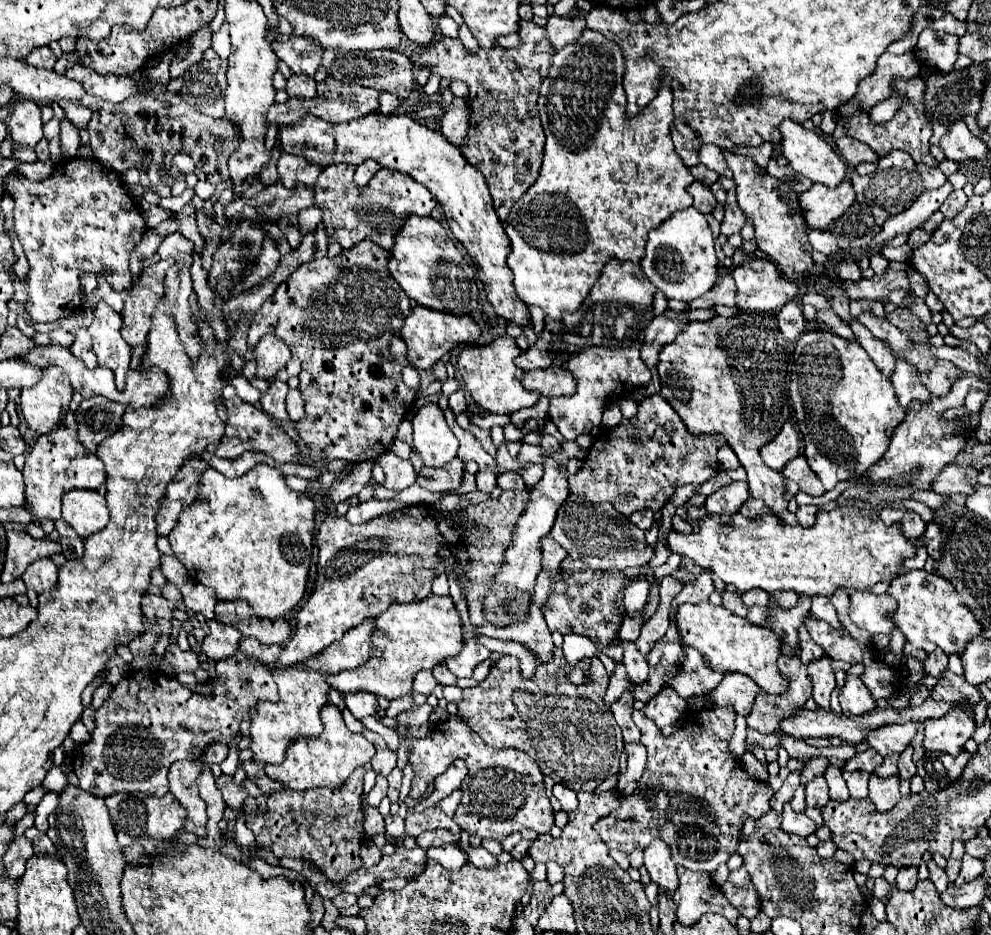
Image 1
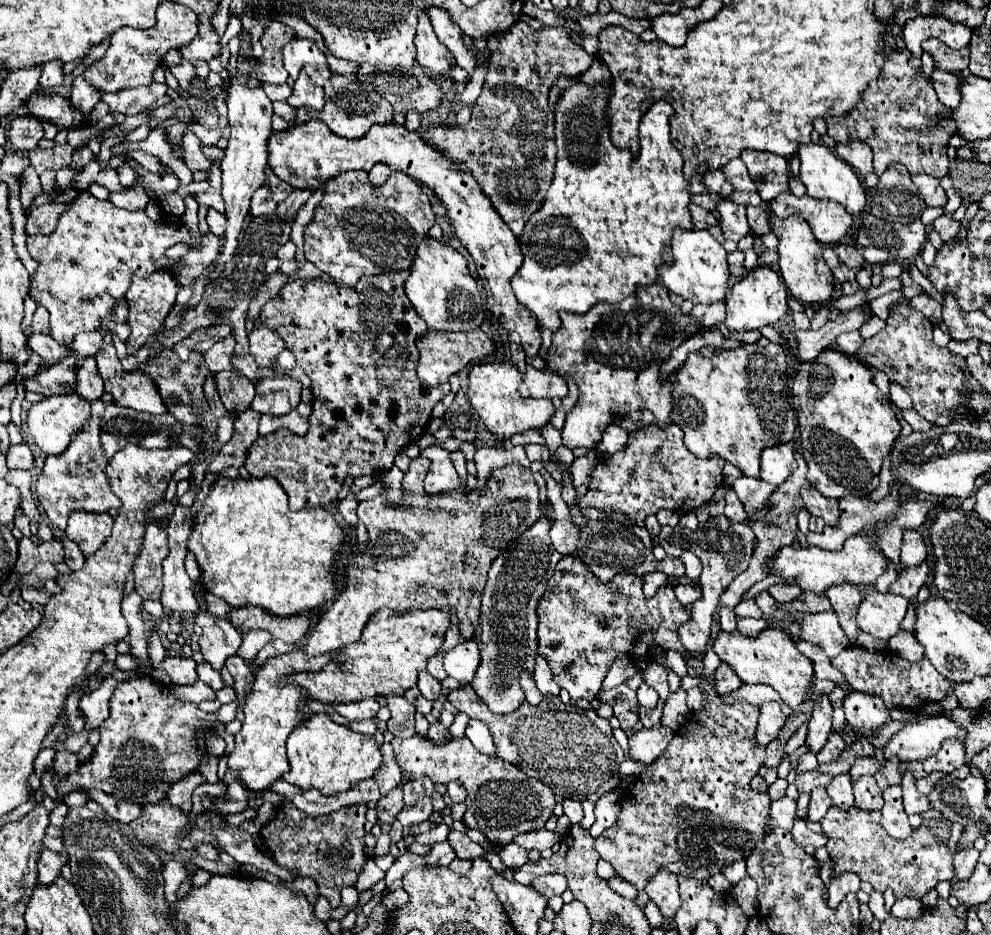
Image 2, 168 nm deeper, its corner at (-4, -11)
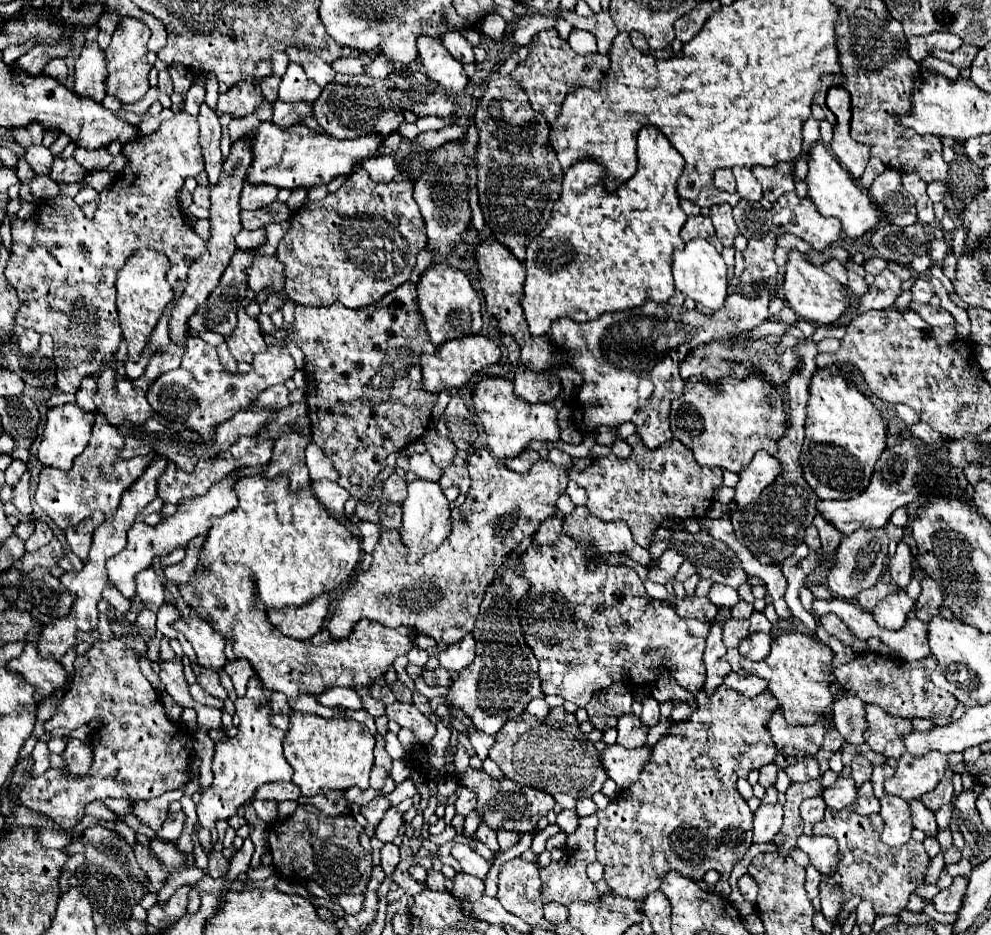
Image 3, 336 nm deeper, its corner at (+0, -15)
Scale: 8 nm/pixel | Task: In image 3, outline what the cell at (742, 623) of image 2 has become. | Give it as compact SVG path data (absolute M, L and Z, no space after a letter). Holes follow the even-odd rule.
M749 633L739 643L739 653L751 661L761 661L767 657L771 645L771 635L767 633Z

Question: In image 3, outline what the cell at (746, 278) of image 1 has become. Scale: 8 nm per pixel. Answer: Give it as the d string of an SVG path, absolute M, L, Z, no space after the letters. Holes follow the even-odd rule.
M761 287L755 297L731 293L723 311L715 311L709 319L701 319L697 309L689 311L653 301L627 311L605 313L585 323L557 319L551 327L549 341L555 353L583 377L575 411L577 427L583 433L593 433L601 425L617 427L633 421L643 443L649 449L657 449L673 437L665 433L669 431L671 401L683 391L683 379L675 371L679 371L685 355L703 343L733 337L761 325L769 319L773 299L775 293L767 287Z

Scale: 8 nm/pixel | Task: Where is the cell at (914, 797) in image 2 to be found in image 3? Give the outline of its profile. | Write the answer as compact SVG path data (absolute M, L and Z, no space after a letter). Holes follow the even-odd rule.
M919 799L909 801L909 811L911 811L911 819L913 819L913 827L927 831L927 833L937 833L937 823L935 823L935 815L933 811L929 811Z

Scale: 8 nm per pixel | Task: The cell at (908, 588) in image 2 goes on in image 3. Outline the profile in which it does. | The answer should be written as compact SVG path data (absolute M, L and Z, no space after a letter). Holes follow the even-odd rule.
M879 581L875 587L861 591L861 595L857 595L857 603L859 603L865 611L873 611L873 607L875 607L875 603L877 603L879 599L883 599L883 597L889 595L889 593L892 594L899 591L901 591L901 589L898 586Z

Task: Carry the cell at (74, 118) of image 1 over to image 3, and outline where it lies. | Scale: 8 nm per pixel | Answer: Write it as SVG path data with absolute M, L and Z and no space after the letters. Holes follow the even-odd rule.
M97 43L87 45L75 63L75 93L101 103L105 97L105 55Z

